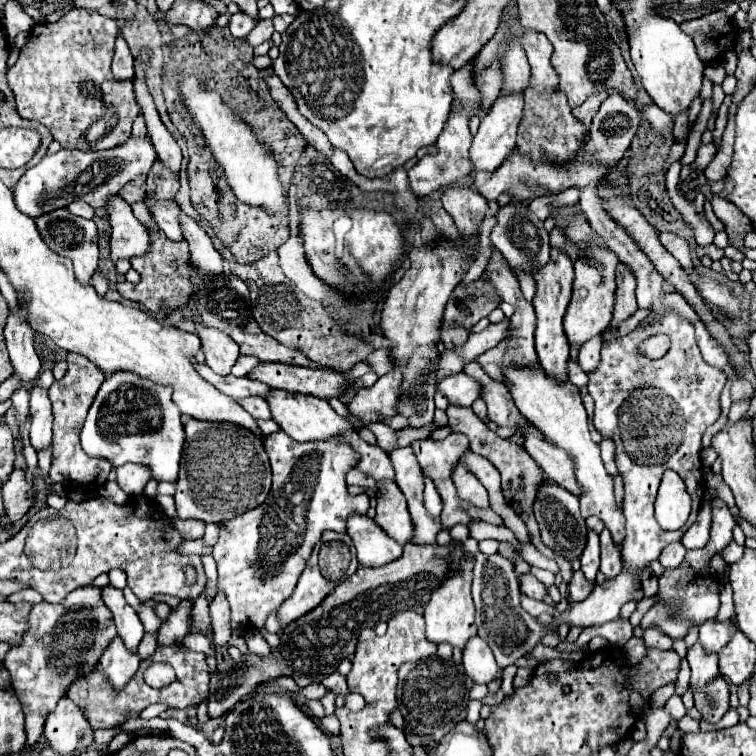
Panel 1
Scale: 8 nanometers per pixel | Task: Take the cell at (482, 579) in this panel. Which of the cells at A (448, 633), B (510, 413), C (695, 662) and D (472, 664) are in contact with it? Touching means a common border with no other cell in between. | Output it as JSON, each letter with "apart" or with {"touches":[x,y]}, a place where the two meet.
{"A":{"touches":[471,591]},"B":"apart","C":"apart","D":{"touches":[491,650]}}

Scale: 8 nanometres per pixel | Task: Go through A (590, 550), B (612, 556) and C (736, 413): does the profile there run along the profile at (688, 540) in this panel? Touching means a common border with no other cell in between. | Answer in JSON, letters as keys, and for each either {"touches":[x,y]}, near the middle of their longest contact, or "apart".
{"A":"apart","B":"apart","C":"apart"}

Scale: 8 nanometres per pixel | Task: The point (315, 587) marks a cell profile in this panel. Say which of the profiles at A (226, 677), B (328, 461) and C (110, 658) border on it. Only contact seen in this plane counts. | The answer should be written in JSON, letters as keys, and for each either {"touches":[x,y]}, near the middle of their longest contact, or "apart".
{"A":{"touches":[311,609]},"B":{"touches":[307,559]},"C":"apart"}

